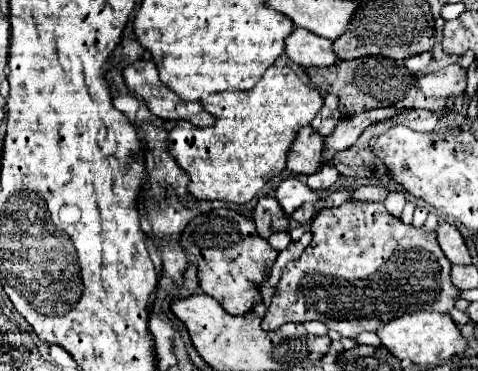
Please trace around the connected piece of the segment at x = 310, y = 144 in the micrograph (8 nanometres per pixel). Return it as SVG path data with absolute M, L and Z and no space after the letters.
M310 125L300 129L296 137L296 147L292 147L292 153L288 155L288 169L302 175L316 173L322 167L324 147L324 137L316 133Z

